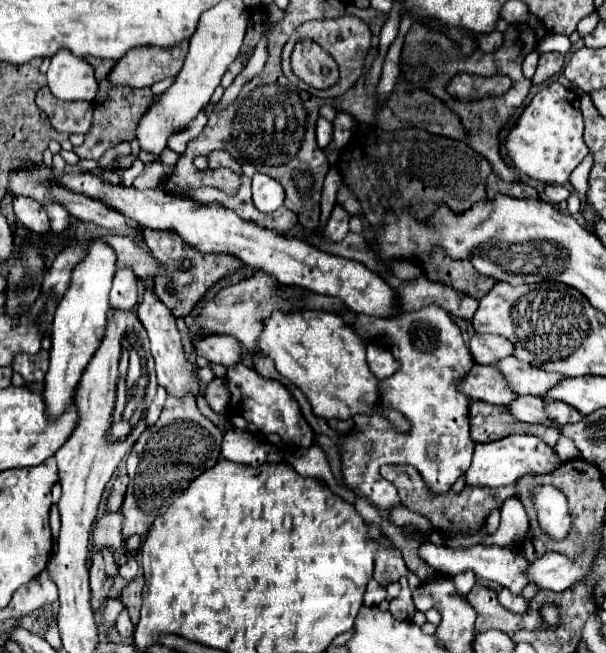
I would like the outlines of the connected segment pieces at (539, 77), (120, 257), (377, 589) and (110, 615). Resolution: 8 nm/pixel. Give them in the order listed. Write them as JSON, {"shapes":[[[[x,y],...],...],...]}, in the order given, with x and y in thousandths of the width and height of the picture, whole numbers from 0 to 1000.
{"shapes":[[[[891,81],[891,96],[888,96],[888,106],[878,118],[878,130],[891,130],[891,127],[901,127],[904,121],[911,121],[924,106],[931,103],[931,87],[924,81]]],[[[175,360],[168,363],[188,384],[191,384],[191,412],[218,412],[231,427],[238,421],[257,421],[257,400],[248,394],[248,384],[231,384],[211,363],[195,363],[195,360]]],[[[611,887],[604,911],[601,911],[601,926],[607,930],[620,930],[624,923],[630,923],[637,917],[637,899],[630,899],[620,887]]],[[[178,917],[172,923],[172,936],[168,936],[168,948],[172,948],[172,957],[182,960],[191,954],[191,945],[201,939],[205,933],[205,923],[198,917]]]]}

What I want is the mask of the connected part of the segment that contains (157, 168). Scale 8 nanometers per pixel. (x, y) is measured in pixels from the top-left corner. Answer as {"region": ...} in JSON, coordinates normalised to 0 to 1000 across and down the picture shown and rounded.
{"region":[[[264,248],[244,250],[234,265],[219,277],[219,285],[231,291],[261,288],[271,265],[269,253]]]}

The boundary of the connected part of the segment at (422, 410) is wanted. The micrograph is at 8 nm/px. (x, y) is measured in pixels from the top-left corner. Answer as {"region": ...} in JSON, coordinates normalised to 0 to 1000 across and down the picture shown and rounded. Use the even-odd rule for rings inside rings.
{"region":[[[700,470],[693,476],[663,479],[657,485],[647,485],[647,489],[620,489],[620,485],[594,482],[584,507],[601,522],[624,522],[624,510],[637,510],[637,516],[644,519],[640,534],[653,544],[653,550],[663,556],[663,562],[660,562],[657,574],[647,574],[627,587],[630,623],[644,620],[653,629],[660,629],[663,636],[670,636],[673,645],[680,648],[680,657],[677,657],[677,663],[660,666],[653,660],[644,660],[644,648],[624,632],[587,636],[584,639],[584,660],[558,675],[568,743],[574,749],[591,746],[601,755],[601,761],[607,761],[627,779],[647,779],[650,773],[660,770],[653,761],[653,746],[647,746],[647,740],[630,734],[624,718],[627,718],[627,712],[637,712],[637,709],[673,709],[693,721],[696,734],[703,737],[703,743],[713,755],[736,755],[746,746],[746,740],[762,724],[772,721],[776,706],[779,706],[779,694],[782,694],[782,681],[785,681],[776,669],[776,645],[772,645],[776,608],[756,599],[756,587],[769,577],[769,571],[782,559],[779,541],[769,531],[759,504],[749,498],[749,492],[743,489],[743,482],[736,476],[726,476],[726,470]]]}

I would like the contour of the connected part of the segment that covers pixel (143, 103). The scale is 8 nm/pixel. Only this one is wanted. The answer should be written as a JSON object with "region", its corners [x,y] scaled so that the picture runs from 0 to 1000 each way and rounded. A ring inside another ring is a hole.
{"region":[[[178,121],[165,124],[165,139],[155,152],[155,188],[152,198],[142,204],[142,216],[135,225],[122,225],[122,234],[132,243],[155,243],[162,247],[168,234],[198,216],[218,216],[224,210],[224,194],[231,179],[238,176],[244,158],[251,155],[248,136],[218,136],[218,133],[191,133]]]}

